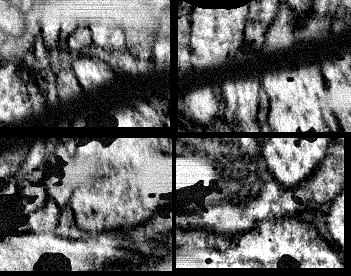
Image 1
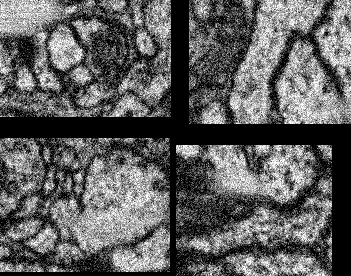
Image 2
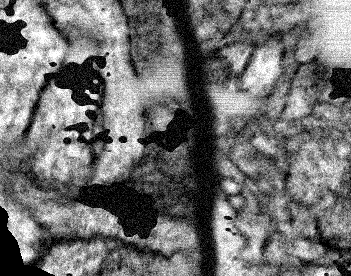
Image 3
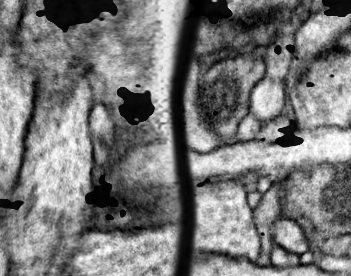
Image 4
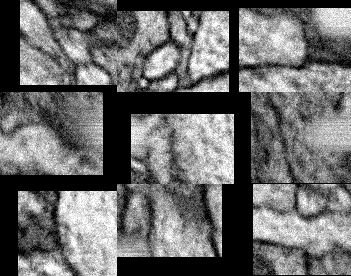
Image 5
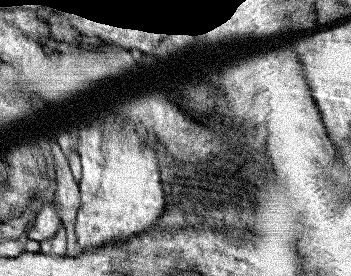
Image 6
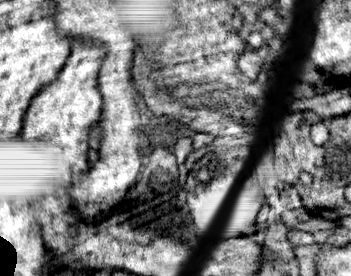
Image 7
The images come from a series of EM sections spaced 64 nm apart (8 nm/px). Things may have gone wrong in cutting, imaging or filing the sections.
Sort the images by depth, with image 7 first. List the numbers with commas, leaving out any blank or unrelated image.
7, 3, 2, 1, 6, 4, 5

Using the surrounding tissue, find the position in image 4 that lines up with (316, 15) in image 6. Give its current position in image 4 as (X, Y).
(24, 5)

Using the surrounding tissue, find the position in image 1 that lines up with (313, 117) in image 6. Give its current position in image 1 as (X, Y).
(330, 126)

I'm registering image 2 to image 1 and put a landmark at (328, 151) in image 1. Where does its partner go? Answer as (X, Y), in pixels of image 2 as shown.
(321, 188)

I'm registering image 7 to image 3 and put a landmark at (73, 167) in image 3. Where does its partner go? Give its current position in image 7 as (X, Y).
(73, 174)

